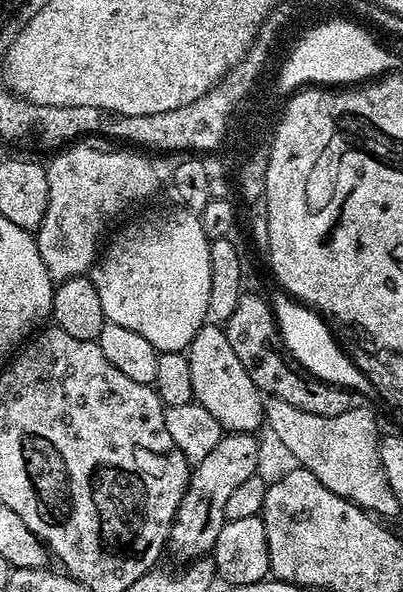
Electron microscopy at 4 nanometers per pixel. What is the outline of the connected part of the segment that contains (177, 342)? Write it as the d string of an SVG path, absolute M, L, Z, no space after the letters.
M180 206L174 208L174 212L145 216L119 229L117 237L104 245L99 263L91 272L95 290L99 290L99 302L103 306L106 321L123 326L126 330L135 330L135 334L147 338L147 342L151 342L158 353L185 352L195 334L206 324L209 315L207 302L211 294L211 241L203 230L198 213Z

